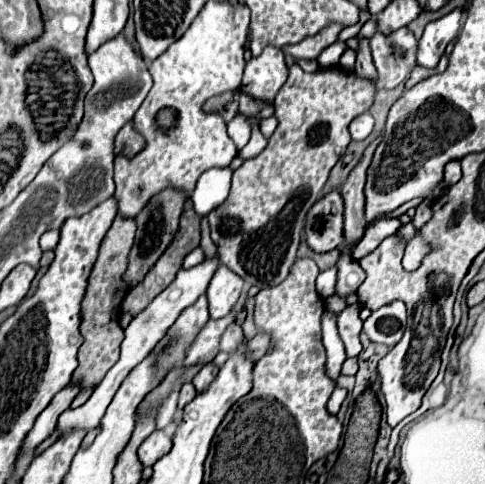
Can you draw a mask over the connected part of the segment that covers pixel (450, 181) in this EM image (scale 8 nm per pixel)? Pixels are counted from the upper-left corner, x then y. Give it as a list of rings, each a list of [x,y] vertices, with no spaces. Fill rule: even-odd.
[[[450,161],[444,169],[444,183],[446,185],[454,185],[458,179],[462,177],[462,171],[460,171],[460,161]]]

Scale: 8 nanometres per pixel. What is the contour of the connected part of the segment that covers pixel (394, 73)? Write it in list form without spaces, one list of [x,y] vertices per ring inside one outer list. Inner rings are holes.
[[[402,27],[390,37],[378,37],[376,33],[370,39],[370,49],[378,71],[378,87],[394,89],[404,83],[414,69],[418,41],[406,27]]]

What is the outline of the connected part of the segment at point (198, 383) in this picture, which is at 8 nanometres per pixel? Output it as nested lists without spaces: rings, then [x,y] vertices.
[[[206,363],[192,379],[192,385],[196,387],[196,391],[202,391],[206,389],[206,385],[214,379],[214,373],[218,373],[218,367],[214,363]]]

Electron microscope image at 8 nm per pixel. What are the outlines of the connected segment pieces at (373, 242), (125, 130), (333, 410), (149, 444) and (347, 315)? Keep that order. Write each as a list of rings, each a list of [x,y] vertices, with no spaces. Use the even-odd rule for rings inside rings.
[[[386,217],[374,219],[374,223],[370,223],[370,227],[366,229],[362,241],[354,247],[352,261],[360,261],[368,253],[372,253],[380,245],[382,239],[394,235],[400,227],[402,227],[402,223],[398,219],[386,219]]]
[[[132,121],[126,123],[114,141],[114,155],[124,155],[124,157],[134,157],[136,153],[142,151],[142,147],[146,145],[146,141],[142,139],[142,135],[134,129]]]
[[[335,388],[327,404],[327,410],[330,414],[336,415],[347,396],[347,391],[342,388]]]
[[[154,431],[144,439],[144,443],[138,449],[138,459],[142,461],[142,467],[154,465],[158,457],[166,455],[170,451],[170,437],[166,437],[164,431]]]
[[[359,304],[348,305],[337,317],[338,333],[344,343],[348,358],[357,357],[363,349],[360,341],[362,331],[362,321],[359,318],[360,308]]]

